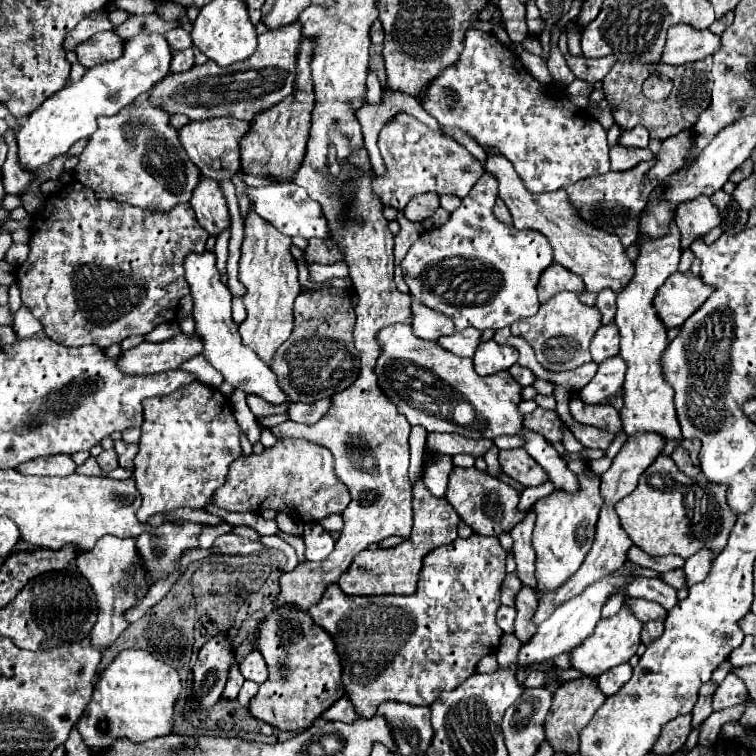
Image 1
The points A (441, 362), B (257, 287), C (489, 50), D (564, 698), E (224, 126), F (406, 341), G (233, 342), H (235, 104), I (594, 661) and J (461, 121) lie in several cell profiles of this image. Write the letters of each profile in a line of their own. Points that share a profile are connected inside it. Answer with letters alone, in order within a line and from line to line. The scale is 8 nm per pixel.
A F
B
C J
D
E
G
H
I

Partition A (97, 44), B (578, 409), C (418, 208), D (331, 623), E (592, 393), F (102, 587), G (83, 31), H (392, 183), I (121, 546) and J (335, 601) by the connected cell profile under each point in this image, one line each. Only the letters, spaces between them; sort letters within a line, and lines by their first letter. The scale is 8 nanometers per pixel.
A
B
C
D J
E
F I
G
H

